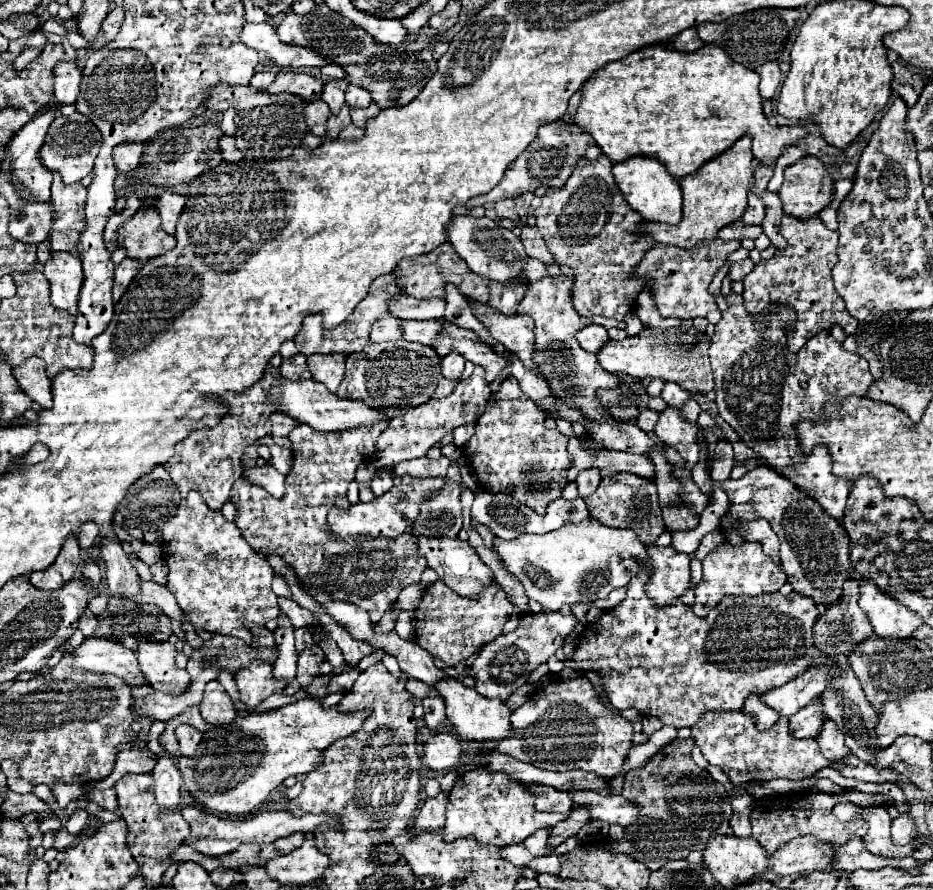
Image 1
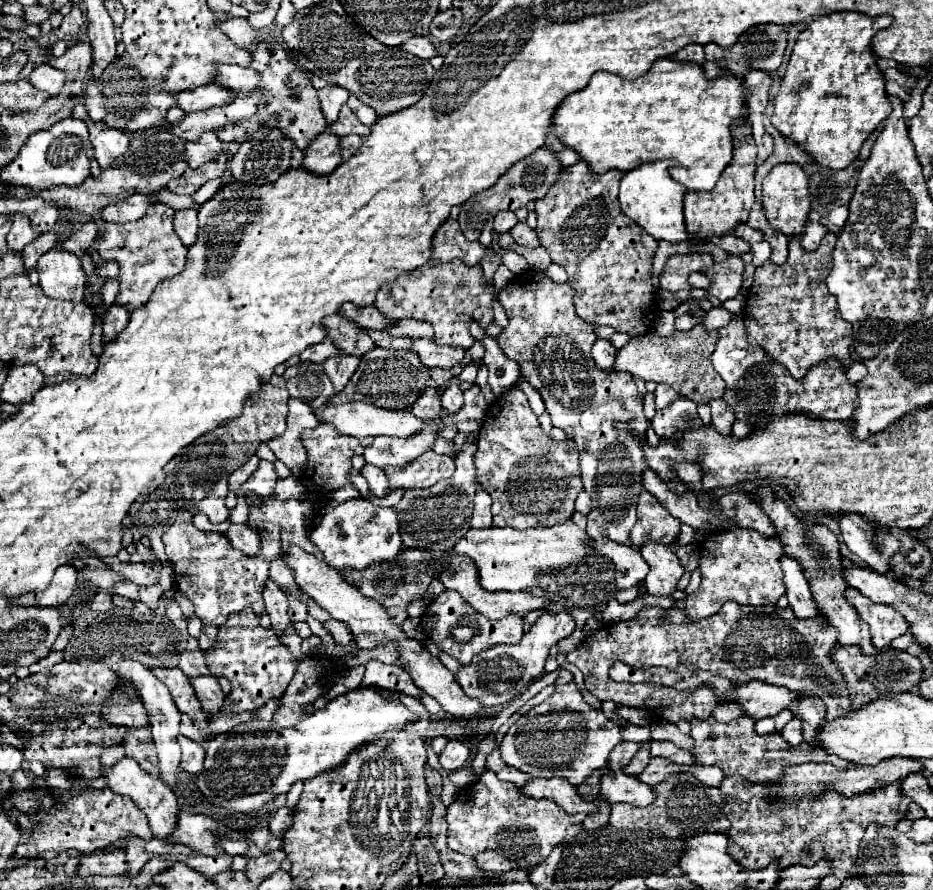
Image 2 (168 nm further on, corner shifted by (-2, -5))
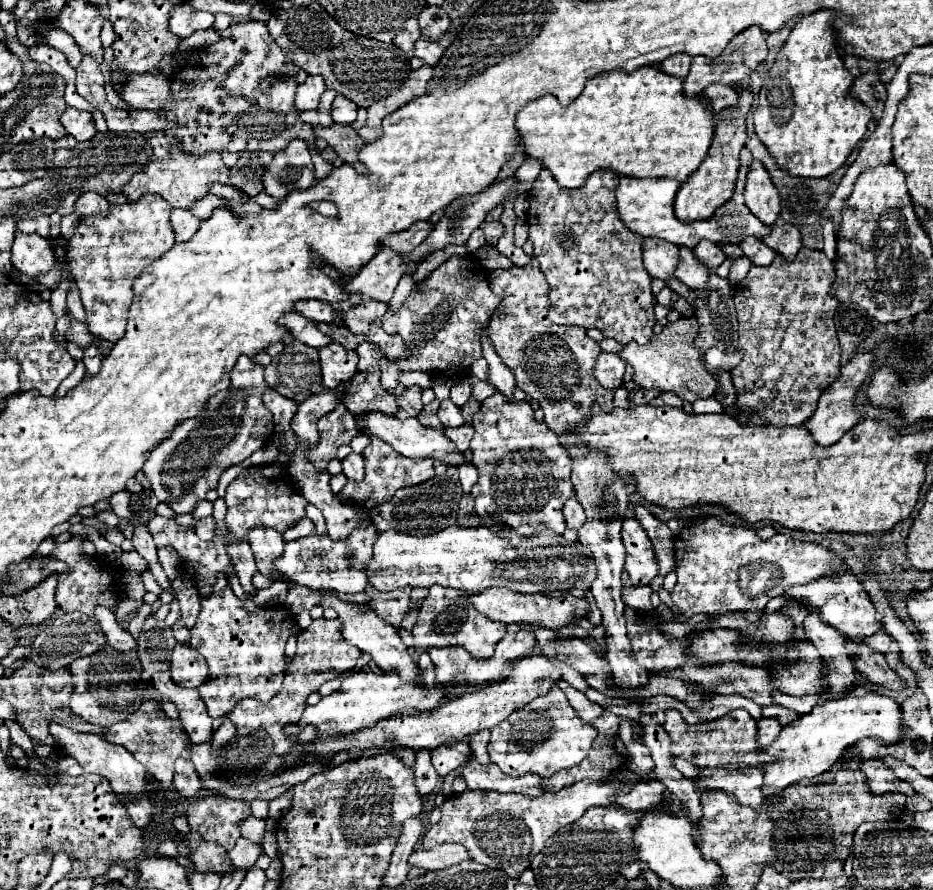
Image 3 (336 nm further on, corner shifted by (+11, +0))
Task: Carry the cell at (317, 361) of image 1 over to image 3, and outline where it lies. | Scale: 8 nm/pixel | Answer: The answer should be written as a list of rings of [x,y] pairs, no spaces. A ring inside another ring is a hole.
[[[329,344],[327,348],[319,350],[319,362],[321,362],[321,374],[323,374],[323,386],[333,390],[339,384],[353,378],[357,372],[357,352],[347,350],[341,344]]]

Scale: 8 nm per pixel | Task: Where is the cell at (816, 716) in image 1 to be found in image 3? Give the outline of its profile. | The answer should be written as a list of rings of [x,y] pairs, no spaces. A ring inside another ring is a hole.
[[[761,718],[757,722],[757,726],[759,726],[759,744],[761,746],[769,746],[779,738],[781,724],[775,718]]]

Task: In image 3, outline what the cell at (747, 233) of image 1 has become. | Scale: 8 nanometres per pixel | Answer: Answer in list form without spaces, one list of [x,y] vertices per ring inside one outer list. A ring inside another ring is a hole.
[[[701,240],[697,246],[695,246],[695,256],[701,260],[701,262],[705,262],[709,268],[717,268],[727,256],[725,256],[725,252],[715,244],[715,242],[711,242],[711,240]]]

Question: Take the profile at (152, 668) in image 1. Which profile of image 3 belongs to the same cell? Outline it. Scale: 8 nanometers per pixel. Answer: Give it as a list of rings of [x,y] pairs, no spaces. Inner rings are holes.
[[[161,672],[159,676],[155,676],[153,686],[161,692],[161,696],[169,698],[177,706],[179,720],[183,722],[183,728],[191,742],[199,744],[199,742],[205,742],[211,738],[211,730],[213,730],[211,722],[213,720],[207,714],[207,708],[197,690],[177,686],[171,680],[169,672]]]

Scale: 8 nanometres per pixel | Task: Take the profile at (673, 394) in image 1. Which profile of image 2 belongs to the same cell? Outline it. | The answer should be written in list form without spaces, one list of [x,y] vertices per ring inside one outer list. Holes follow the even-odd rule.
[[[658,385],[656,391],[654,391],[654,405],[656,405],[656,409],[664,409],[672,401],[676,401],[676,397],[678,397],[678,393],[672,387]]]

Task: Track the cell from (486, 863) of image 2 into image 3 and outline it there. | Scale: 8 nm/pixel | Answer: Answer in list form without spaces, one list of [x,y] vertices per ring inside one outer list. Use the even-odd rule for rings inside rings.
[[[443,844],[431,850],[419,848],[409,856],[409,864],[425,870],[443,870],[443,868],[461,864],[465,860],[471,860],[471,858],[467,854],[467,848],[463,848],[461,844]]]

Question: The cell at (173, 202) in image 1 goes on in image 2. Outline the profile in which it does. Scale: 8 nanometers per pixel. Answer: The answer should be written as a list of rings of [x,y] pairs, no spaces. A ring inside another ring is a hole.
[[[184,209],[184,211],[176,211],[174,217],[174,229],[178,233],[178,237],[182,239],[182,243],[186,247],[192,247],[198,239],[198,217],[194,209]]]

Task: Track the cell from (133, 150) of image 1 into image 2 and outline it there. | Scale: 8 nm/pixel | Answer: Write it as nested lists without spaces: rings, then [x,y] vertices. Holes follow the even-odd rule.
[[[80,103],[72,117],[84,121],[88,125],[88,133],[90,133],[90,141],[92,141],[92,149],[94,149],[94,157],[100,163],[102,169],[112,167],[112,159],[122,157],[128,151],[128,135],[120,129],[112,129],[108,125],[104,125],[102,121],[92,121],[88,119],[88,111],[84,107],[84,103]]]

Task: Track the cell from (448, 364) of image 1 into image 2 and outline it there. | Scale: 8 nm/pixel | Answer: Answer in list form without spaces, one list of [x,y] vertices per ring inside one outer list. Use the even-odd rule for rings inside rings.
[[[456,377],[450,379],[450,387],[444,391],[442,405],[444,405],[444,409],[446,409],[448,413],[456,413],[456,411],[462,409],[464,399],[462,399],[462,391],[458,389],[458,383],[460,383],[460,381],[458,381]]]

